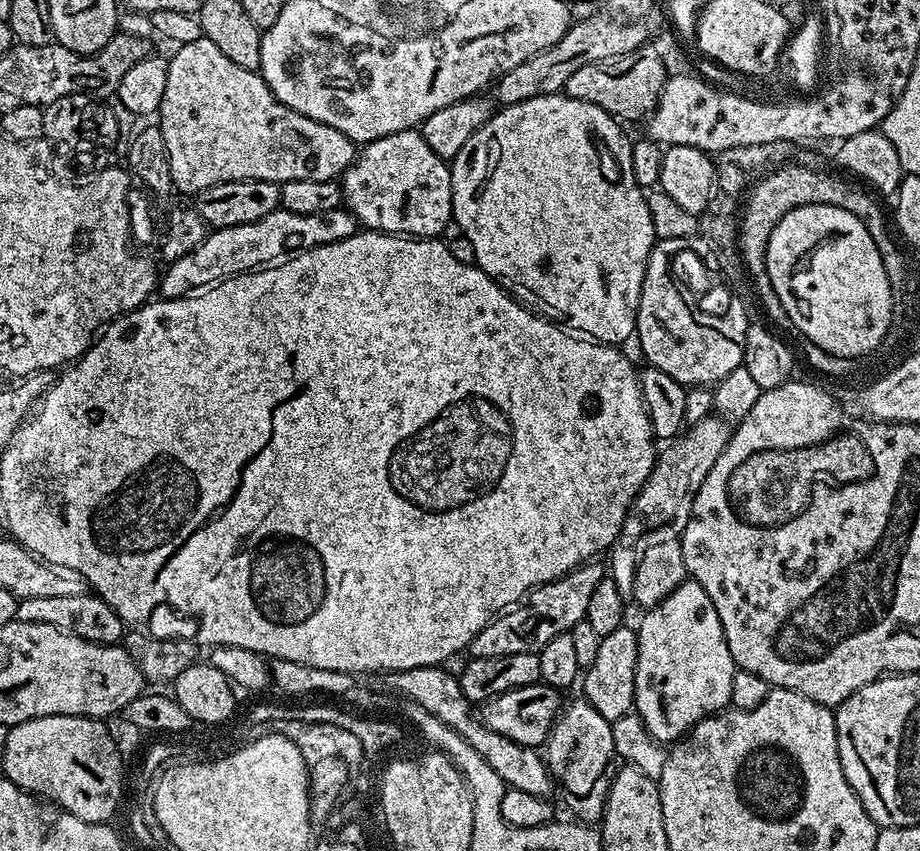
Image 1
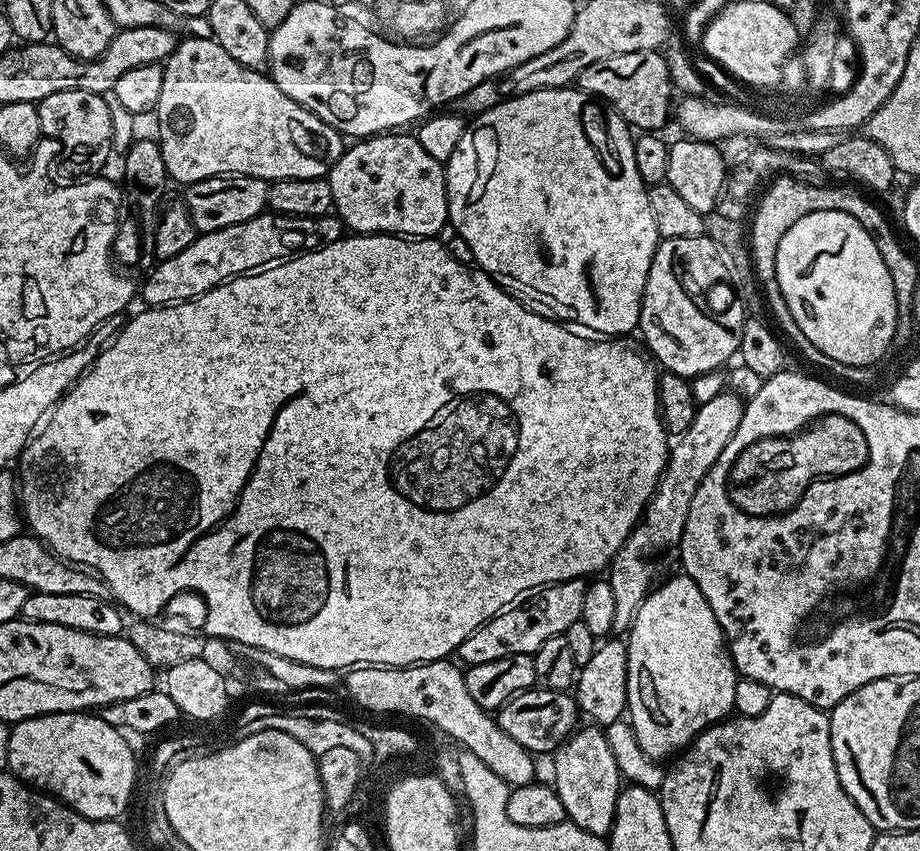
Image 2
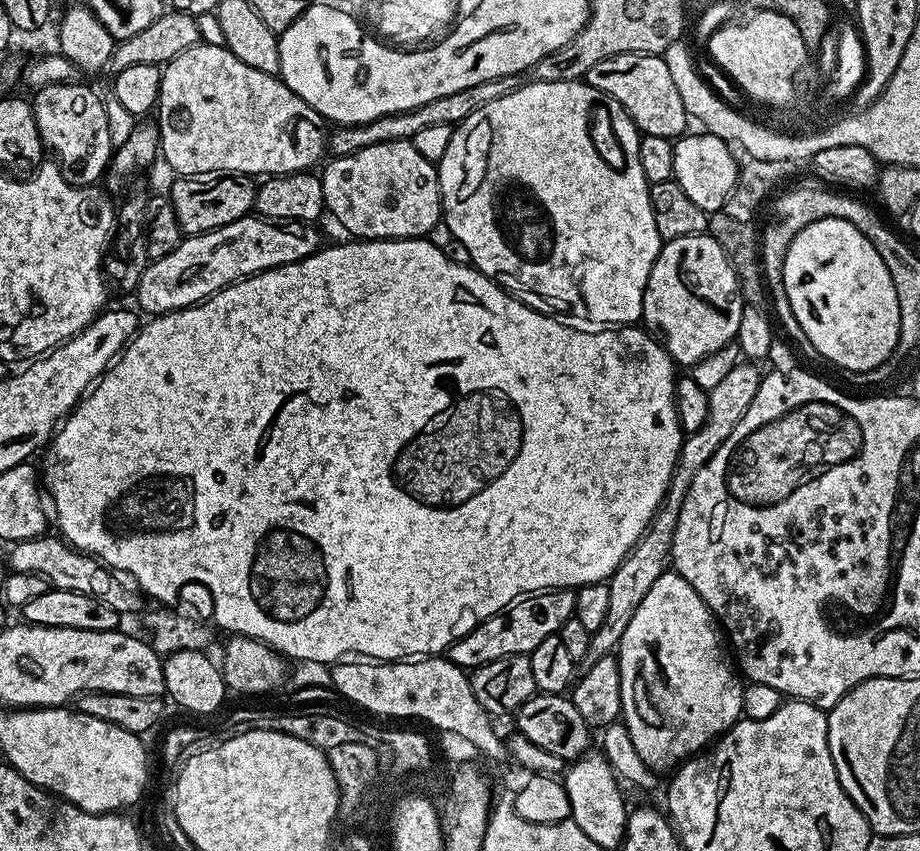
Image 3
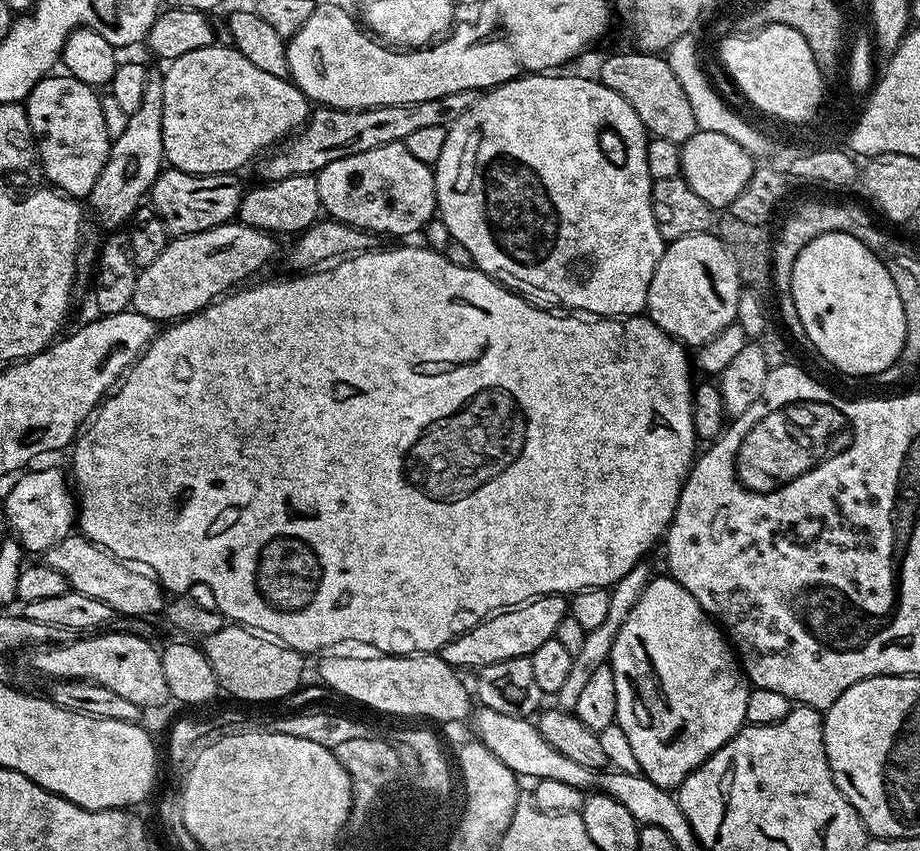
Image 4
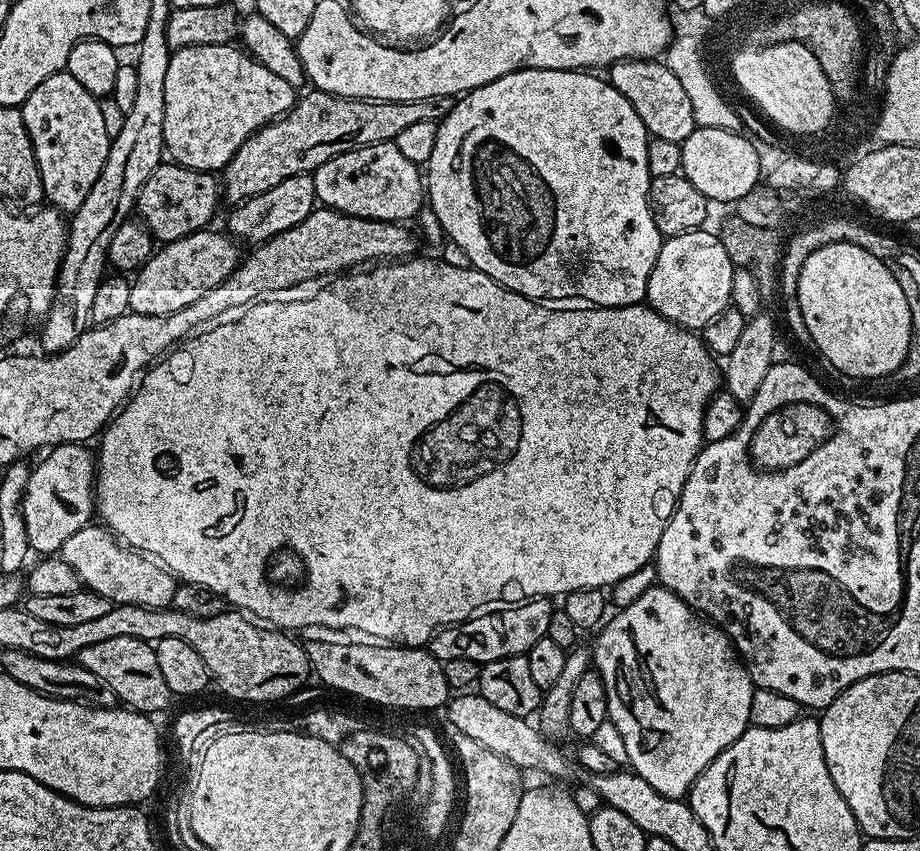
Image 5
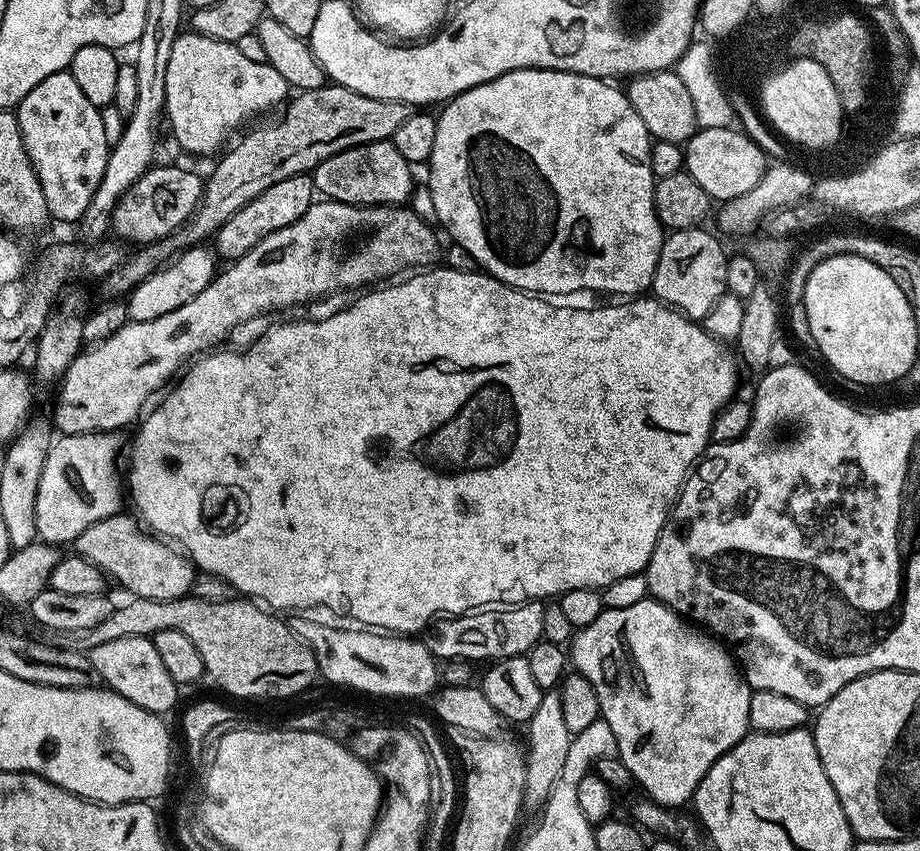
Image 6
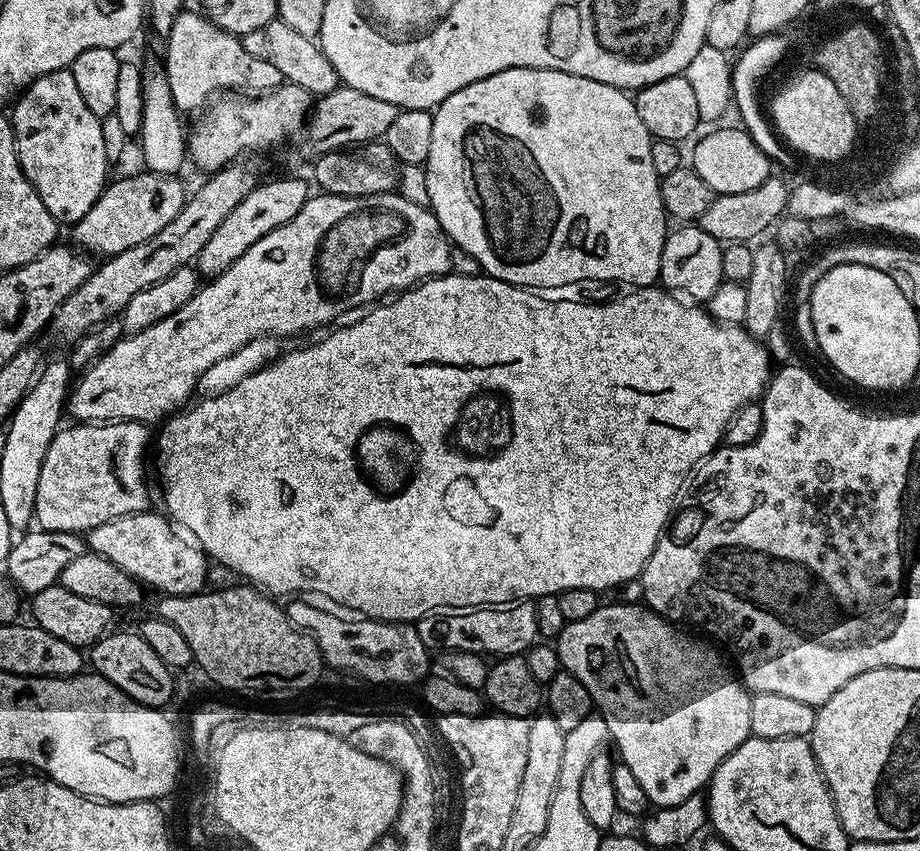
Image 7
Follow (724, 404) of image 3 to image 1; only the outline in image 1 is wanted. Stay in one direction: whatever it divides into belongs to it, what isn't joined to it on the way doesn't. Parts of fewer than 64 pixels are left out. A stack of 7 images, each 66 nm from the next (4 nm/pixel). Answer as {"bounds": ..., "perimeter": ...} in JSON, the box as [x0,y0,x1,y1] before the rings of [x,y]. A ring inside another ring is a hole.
{"bounds":[606,414,729,598],"perimeter":[[[719,414],[704,416],[671,441],[665,447],[668,448],[665,452],[663,449],[657,455],[651,474],[634,498],[622,522],[622,530],[606,556],[606,572],[614,586],[618,586],[618,594],[625,598],[632,595],[637,559],[642,551],[640,540],[647,541],[652,536],[651,532],[663,533],[663,528],[684,529],[686,522],[692,517],[694,498],[702,482],[706,482],[706,474],[710,474],[714,462],[718,462],[718,454],[722,454],[722,450],[727,446],[729,435],[728,420]]]}

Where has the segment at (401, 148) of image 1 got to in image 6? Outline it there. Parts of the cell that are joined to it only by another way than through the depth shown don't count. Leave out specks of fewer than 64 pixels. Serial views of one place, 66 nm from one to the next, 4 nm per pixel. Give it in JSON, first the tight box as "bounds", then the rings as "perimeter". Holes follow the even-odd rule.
{"bounds":[312,140,416,206],"perimeter":[[[389,140],[366,143],[360,147],[340,151],[318,165],[312,173],[313,189],[325,199],[359,204],[400,206],[411,199],[416,181],[412,178],[412,166]]]}

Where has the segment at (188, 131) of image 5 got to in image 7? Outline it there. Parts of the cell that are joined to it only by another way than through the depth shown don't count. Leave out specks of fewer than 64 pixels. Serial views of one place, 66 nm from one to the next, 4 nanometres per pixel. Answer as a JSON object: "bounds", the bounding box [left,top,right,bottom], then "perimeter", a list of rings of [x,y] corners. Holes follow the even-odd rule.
{"bounds":[162,10,282,114],"perimeter":[[[181,10],[174,18],[162,57],[170,94],[174,94],[176,109],[181,114],[199,113],[217,94],[259,94],[280,87],[282,78],[278,69],[263,55],[255,56],[244,48],[245,41],[219,28],[215,19],[207,20],[199,16],[204,15],[199,11],[188,11]]]}

